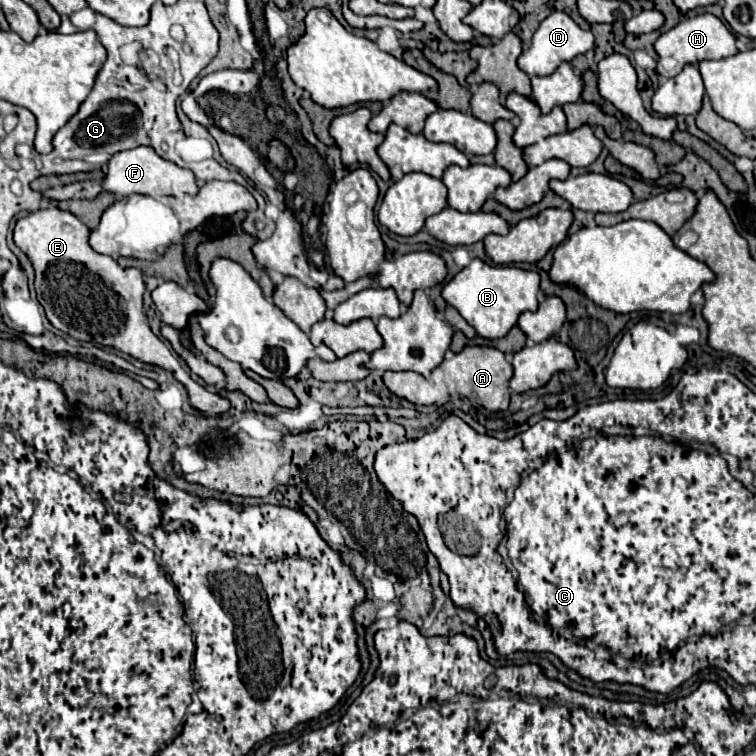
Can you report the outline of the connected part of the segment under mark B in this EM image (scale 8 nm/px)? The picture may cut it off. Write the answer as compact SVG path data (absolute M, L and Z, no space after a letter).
M474 258L448 284L444 284L442 298L460 312L478 336L494 340L506 336L522 312L534 312L538 308L538 290L540 276L536 272L516 266L490 266L480 258Z

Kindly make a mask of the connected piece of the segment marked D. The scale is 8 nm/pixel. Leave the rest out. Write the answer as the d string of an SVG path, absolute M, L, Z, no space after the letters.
M552 12L544 22L540 22L538 30L534 32L532 46L520 54L518 68L524 70L528 76L548 76L560 66L560 62L570 62L574 56L588 52L592 46L594 36L590 30L582 30L566 12Z

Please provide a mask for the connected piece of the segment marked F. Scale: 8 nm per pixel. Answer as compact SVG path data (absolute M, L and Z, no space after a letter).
M138 146L132 150L116 152L108 162L108 174L102 182L102 188L116 196L146 194L146 196L178 196L178 198L182 198L182 196L198 194L194 172L180 168L170 160L164 160L150 146Z

